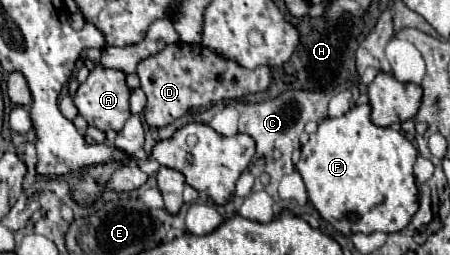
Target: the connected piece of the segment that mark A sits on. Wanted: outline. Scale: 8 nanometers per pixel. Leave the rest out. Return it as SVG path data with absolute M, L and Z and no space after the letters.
M97 66L93 72L89 72L87 80L79 84L79 90L75 94L75 106L79 108L79 114L95 128L107 132L115 130L119 132L125 124L125 120L131 116L129 112L129 94L131 90L125 84L125 74L121 70L103 70Z

